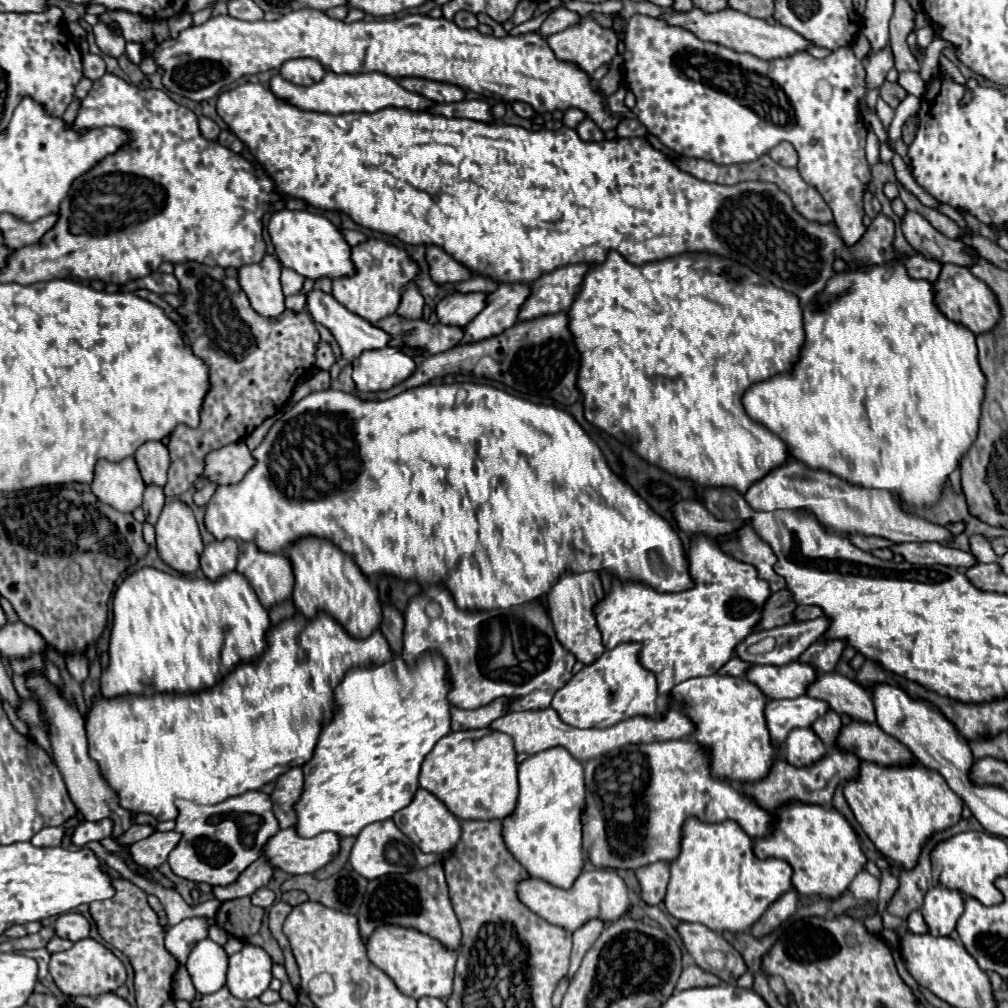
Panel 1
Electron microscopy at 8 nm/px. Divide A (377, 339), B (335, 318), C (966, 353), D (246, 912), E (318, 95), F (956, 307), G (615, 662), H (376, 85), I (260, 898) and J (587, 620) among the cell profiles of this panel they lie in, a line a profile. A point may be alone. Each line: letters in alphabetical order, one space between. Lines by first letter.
A B
C
D
E H
F
G
I
J

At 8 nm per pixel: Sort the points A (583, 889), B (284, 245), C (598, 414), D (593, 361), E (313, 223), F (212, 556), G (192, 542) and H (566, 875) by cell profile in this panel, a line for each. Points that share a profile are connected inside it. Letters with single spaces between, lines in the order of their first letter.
A
B E
C D
F
G
H

